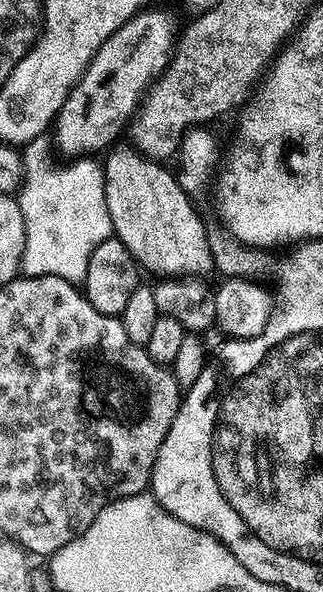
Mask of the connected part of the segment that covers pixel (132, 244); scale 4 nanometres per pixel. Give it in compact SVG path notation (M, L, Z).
M113 146L108 149L107 155L103 160L103 167L105 169L105 197L107 198L107 210L111 214L111 222L113 223L113 236L123 242L123 246L127 246L127 250L133 255L134 260L142 269L145 268L149 272L154 272L154 277L157 278L205 278L208 277L208 272L214 271L213 259L211 258L211 246L207 246L207 234L205 233L207 224L206 221L201 221L199 213L193 209L193 204L189 201L190 193L182 188L180 179L176 175L173 176L168 172L164 163L156 160L151 160L149 157L144 156L142 152L138 152L132 146Z

